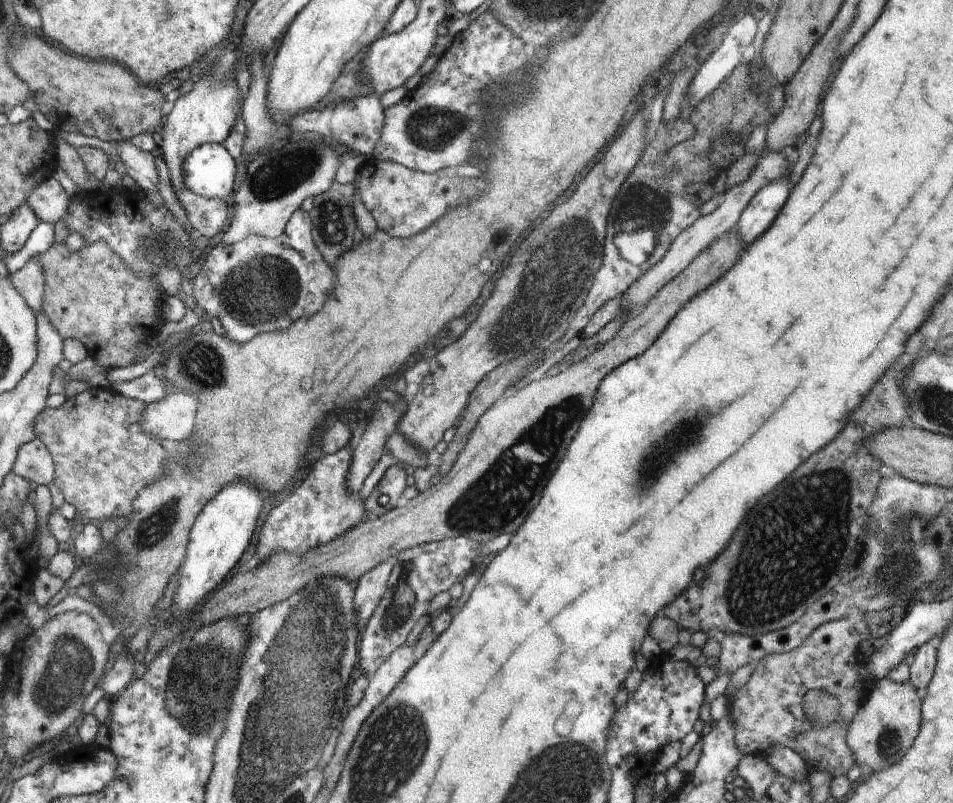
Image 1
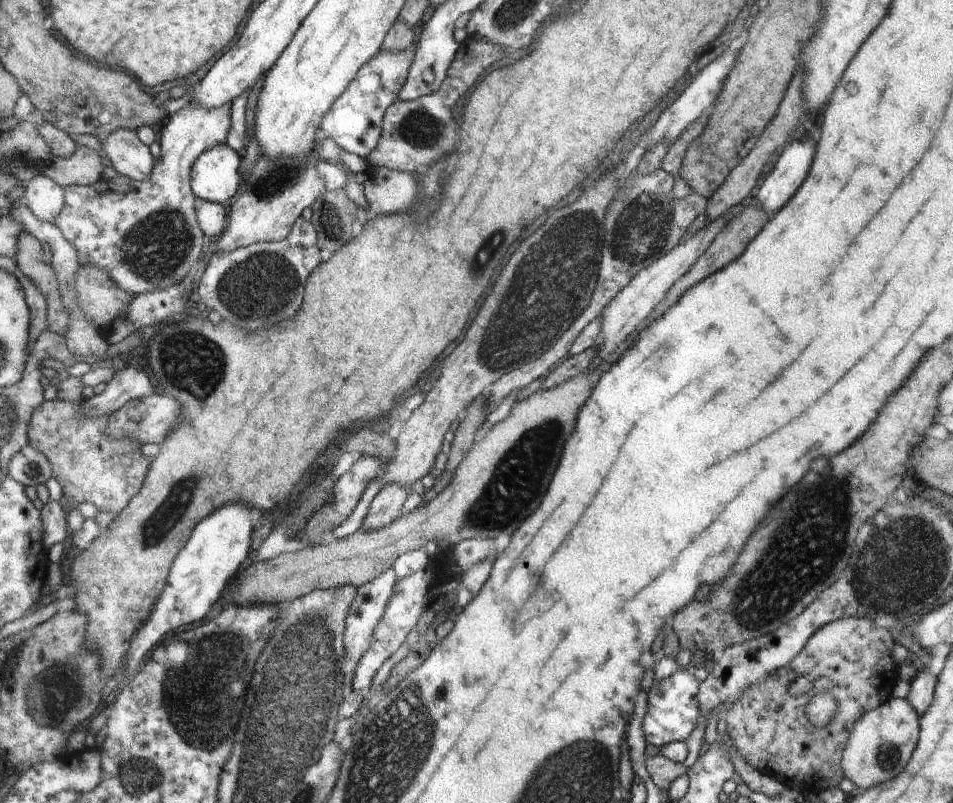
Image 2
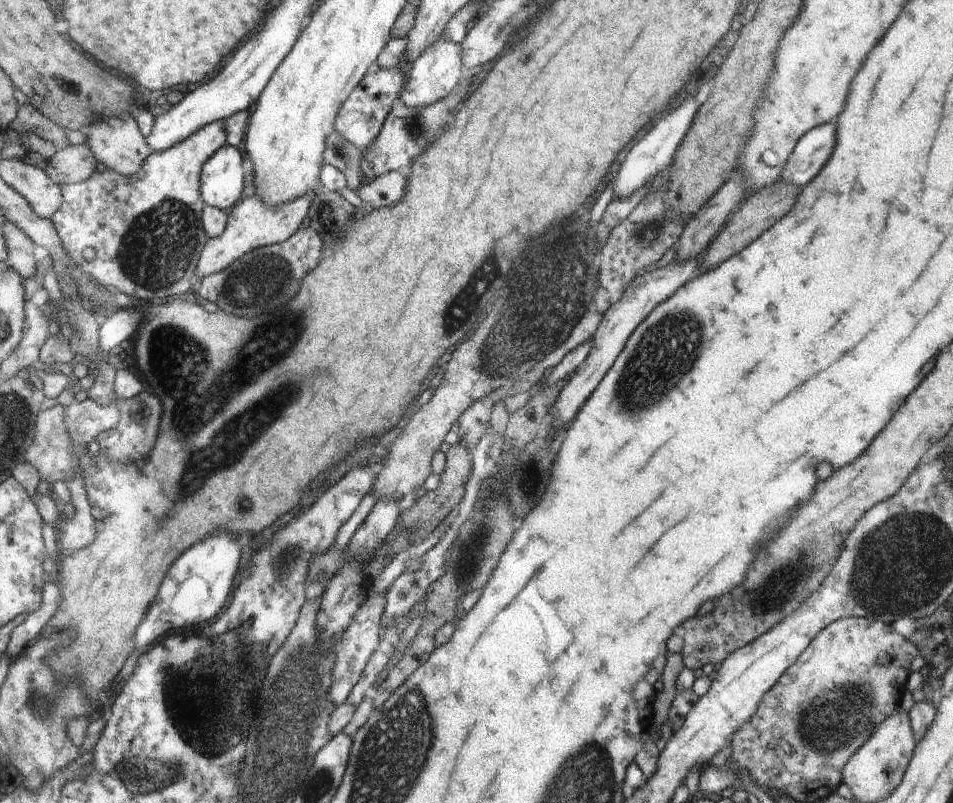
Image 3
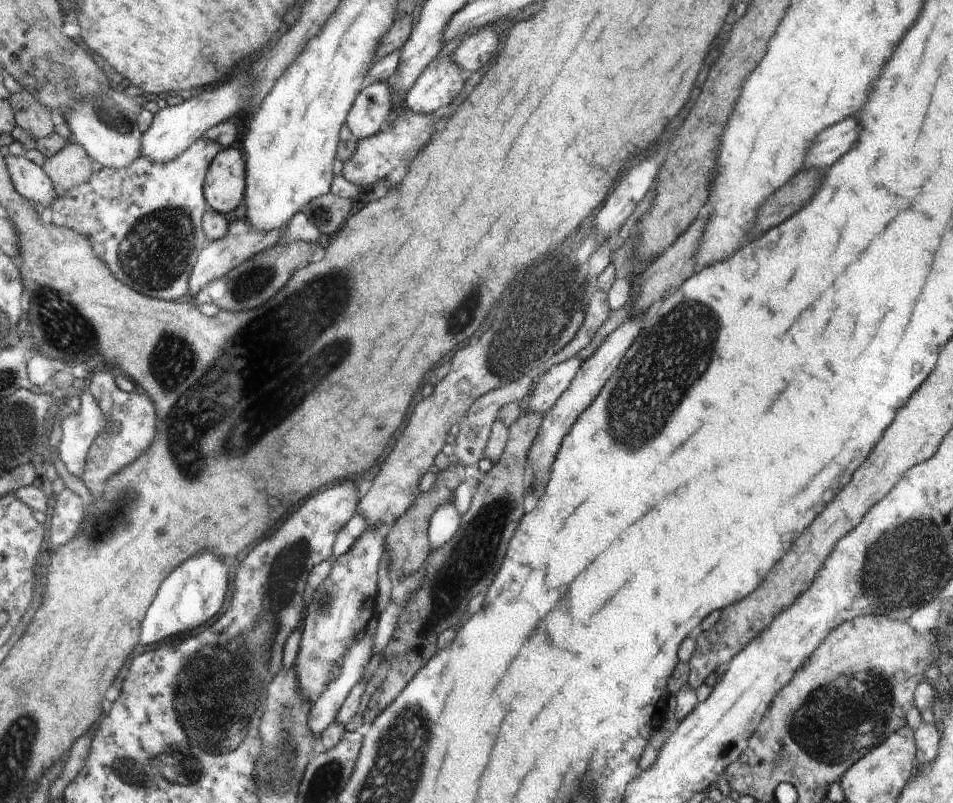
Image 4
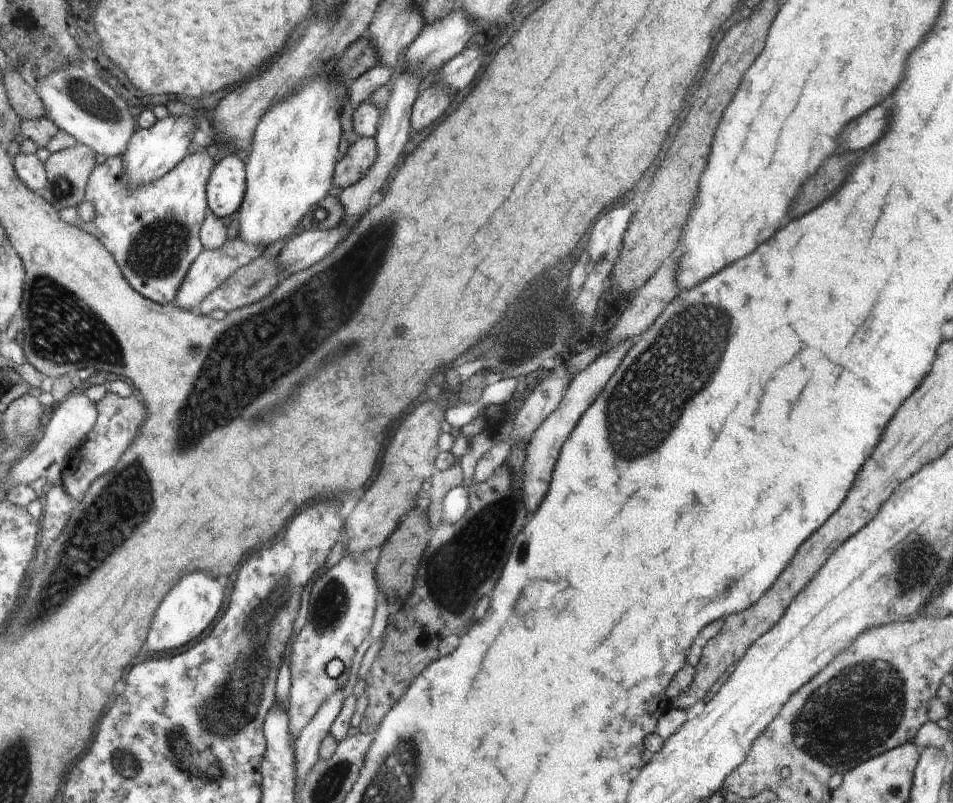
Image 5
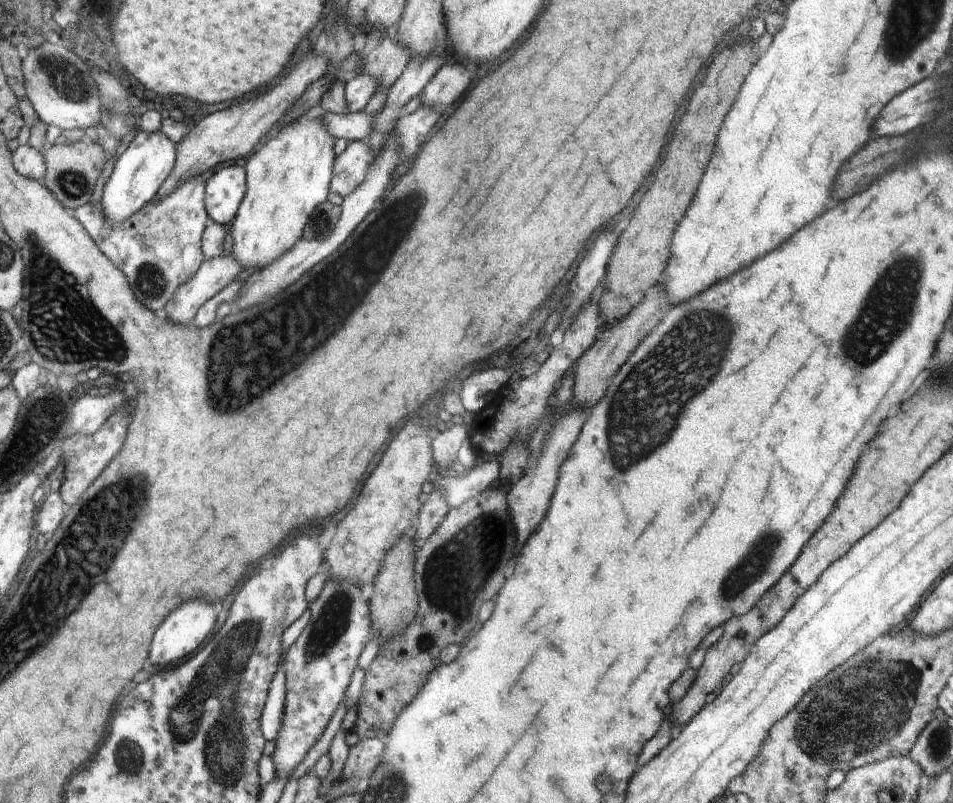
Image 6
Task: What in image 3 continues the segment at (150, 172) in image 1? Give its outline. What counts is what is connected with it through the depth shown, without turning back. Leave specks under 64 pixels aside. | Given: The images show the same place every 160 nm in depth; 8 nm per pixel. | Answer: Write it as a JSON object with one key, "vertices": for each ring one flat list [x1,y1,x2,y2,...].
{"vertices":[[128,112,126,120,124,118,112,118,112,116,102,117,95,121,92,120,83,129,85,144,91,149,96,160,102,162,107,169,116,171,125,177,140,172,152,151,146,137,140,134,141,130,138,130,136,121]]}

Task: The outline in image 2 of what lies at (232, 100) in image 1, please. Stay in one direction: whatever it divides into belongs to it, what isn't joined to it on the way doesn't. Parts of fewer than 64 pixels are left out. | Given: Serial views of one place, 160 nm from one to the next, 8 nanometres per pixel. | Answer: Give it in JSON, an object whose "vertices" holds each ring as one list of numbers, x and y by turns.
{"vertices":[[192,102,184,105,161,126,162,154,155,159,151,175,146,180,135,181,117,174,111,179,100,179,91,185,63,187,64,206,53,223,61,230,77,252,80,266,96,265,107,271,111,279,126,292,141,295,152,291,172,291,198,262,205,244,200,232,194,190,191,188,191,170,195,160,204,151,227,142,231,130,231,104,215,109,205,109]]}

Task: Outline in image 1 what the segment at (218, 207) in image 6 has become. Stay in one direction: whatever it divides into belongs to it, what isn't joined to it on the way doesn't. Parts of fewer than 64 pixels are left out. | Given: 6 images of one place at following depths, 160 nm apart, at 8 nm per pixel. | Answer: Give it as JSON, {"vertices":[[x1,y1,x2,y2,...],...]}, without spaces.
{"vertices":[[204,143,183,162,185,188,197,195,223,199,232,192,236,164,225,146]]}

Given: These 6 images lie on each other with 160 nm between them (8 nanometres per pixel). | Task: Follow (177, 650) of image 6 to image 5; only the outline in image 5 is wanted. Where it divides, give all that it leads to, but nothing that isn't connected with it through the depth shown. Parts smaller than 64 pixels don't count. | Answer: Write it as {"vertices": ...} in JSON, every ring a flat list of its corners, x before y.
{"vertices":[[188,574,176,588,172,588,172,596,164,600,164,608,160,608,160,616,156,616,156,624,152,624,152,636,148,636,148,652,170,652,180,650,186,644,198,640,206,628,214,622,218,610,222,606,222,588,216,580,206,574]]}

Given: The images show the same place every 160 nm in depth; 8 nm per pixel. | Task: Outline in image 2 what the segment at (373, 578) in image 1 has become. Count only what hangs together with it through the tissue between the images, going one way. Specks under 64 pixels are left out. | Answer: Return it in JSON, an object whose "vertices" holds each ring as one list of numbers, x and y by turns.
{"vertices":[[390,568,390,570,384,571,382,575,377,576,374,580,356,588,358,598,351,604,350,614,346,618,346,630,343,632,343,644,347,647,347,659,344,660,343,671,344,676,348,676,348,680,344,680,344,688,348,692,353,690,352,678,354,678,356,667,359,665,362,655,371,647,373,630,384,614,397,581,395,571]]}

